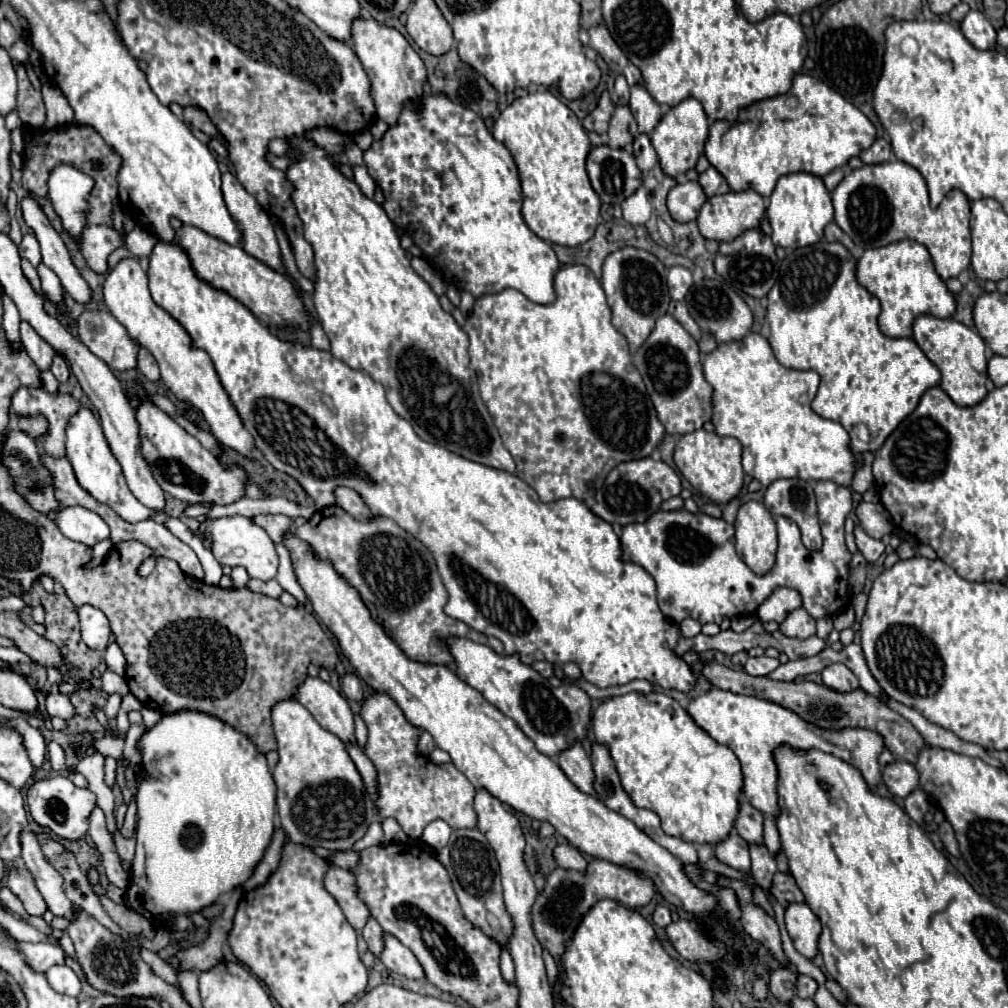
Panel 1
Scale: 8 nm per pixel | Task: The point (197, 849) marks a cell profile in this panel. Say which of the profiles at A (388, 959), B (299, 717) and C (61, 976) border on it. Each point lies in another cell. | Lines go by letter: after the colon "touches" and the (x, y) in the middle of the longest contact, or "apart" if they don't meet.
A: apart
B: touches (275, 794)
C: apart

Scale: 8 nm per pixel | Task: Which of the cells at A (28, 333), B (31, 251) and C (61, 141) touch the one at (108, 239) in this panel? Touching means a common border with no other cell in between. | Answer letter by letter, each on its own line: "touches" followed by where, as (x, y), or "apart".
A: apart
B: apart
C: touches (98, 223)

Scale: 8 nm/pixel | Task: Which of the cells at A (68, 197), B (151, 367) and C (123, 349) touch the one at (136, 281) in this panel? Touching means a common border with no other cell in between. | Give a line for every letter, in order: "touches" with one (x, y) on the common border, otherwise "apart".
A: apart
B: touches (155, 359)
C: touches (124, 327)

